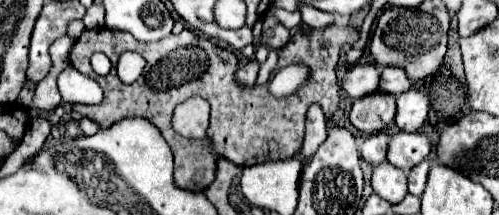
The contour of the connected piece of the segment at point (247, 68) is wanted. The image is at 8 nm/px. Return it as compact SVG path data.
M250 60L250 62L246 62L244 66L240 66L238 70L236 70L236 82L240 84L240 86L252 86L254 84L254 80L256 80L256 74L258 74L258 62L256 60Z

